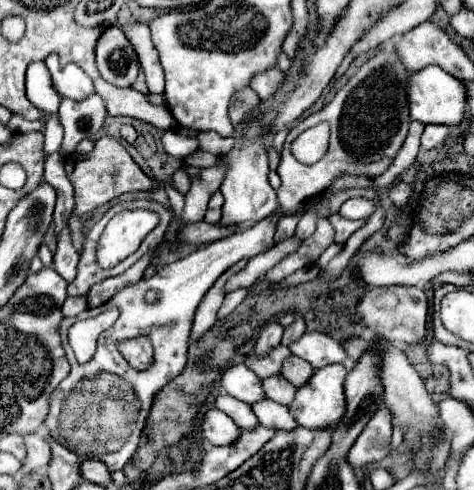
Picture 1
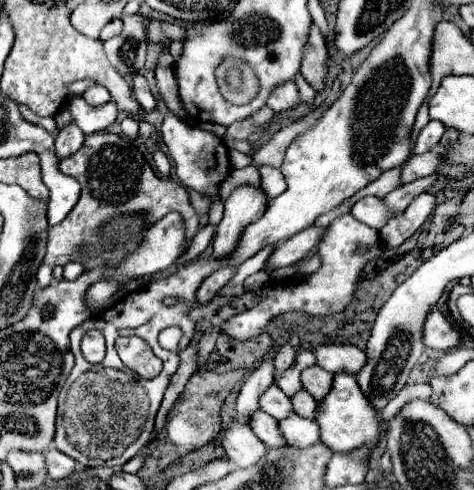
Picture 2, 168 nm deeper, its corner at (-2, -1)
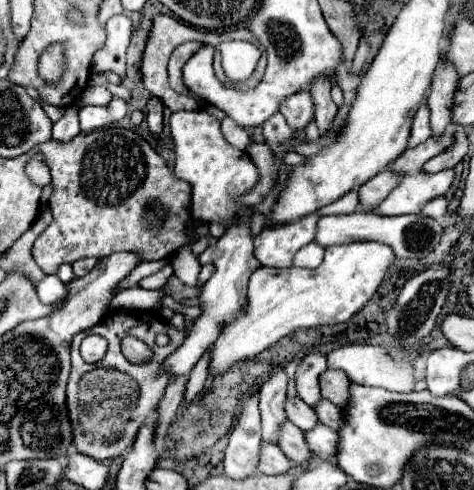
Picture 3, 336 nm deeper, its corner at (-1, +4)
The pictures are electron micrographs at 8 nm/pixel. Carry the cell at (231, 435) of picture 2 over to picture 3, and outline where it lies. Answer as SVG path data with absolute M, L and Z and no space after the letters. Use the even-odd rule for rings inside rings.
M273 444L261 446L259 470L263 474L285 474L291 468L293 468L293 462L283 454L283 450L279 450L279 446L273 446Z

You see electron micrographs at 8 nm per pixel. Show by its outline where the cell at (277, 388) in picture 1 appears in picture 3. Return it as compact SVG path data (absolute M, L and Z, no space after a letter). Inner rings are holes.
M321 400L317 406L315 406L315 412L319 416L319 420L325 424L325 426L331 426L333 430L339 430L339 426L343 424L343 410L335 404L331 404L329 400Z

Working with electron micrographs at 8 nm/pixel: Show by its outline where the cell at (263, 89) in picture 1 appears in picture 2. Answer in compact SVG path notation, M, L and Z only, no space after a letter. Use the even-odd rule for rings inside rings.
M292 81L282 83L282 87L274 87L272 95L268 97L268 107L276 113L286 113L294 109L296 103L298 103L298 89Z

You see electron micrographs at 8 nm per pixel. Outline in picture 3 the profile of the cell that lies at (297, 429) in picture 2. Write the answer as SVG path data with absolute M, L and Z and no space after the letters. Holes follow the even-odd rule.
M319 424L313 430L309 430L305 436L315 456L321 456L321 460L329 460L335 464L335 450L339 446L339 434L335 430Z

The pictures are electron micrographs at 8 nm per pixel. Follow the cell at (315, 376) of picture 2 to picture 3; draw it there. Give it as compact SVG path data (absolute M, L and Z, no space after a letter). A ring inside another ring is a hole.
M327 370L321 376L321 394L325 400L335 402L335 406L347 406L347 386L351 386L349 378L339 370Z

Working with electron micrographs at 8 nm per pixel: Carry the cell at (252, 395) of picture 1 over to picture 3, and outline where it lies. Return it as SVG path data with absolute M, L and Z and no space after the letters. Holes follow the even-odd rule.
M289 398L285 402L285 412L287 412L287 420L305 432L313 430L319 424L319 418L315 418L315 410L307 406L301 398Z

